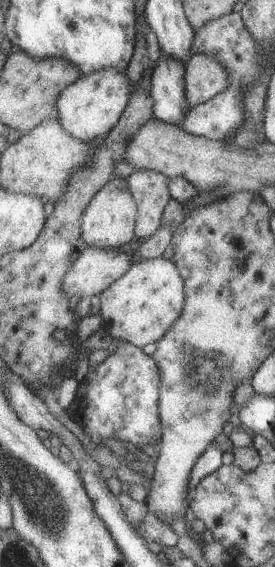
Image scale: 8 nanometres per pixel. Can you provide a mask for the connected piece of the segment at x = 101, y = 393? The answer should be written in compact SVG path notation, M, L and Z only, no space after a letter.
M116 341L118 348L89 374L89 391L81 400L75 412L74 420L79 423L85 431L99 444L101 439L115 438L122 442L132 442L137 446L148 446L153 444L158 447L162 438L161 420L159 417L159 373L154 368L154 357L146 355L141 348Z

